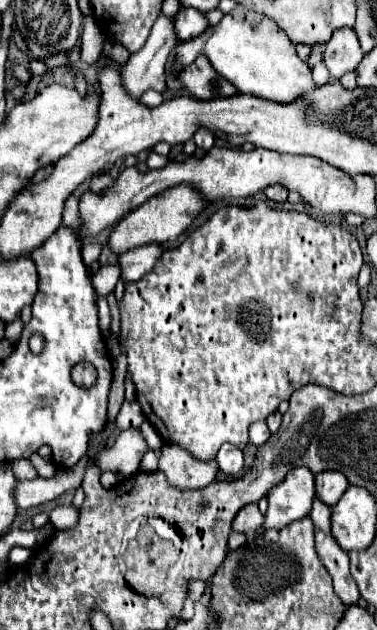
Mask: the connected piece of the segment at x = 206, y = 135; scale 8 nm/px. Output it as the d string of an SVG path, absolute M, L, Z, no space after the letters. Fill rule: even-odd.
M199 127L195 131L195 135L193 135L193 141L195 141L197 147L203 147L205 151L209 151L213 147L213 143L215 143L215 135L211 135L211 131L207 131L205 127Z

